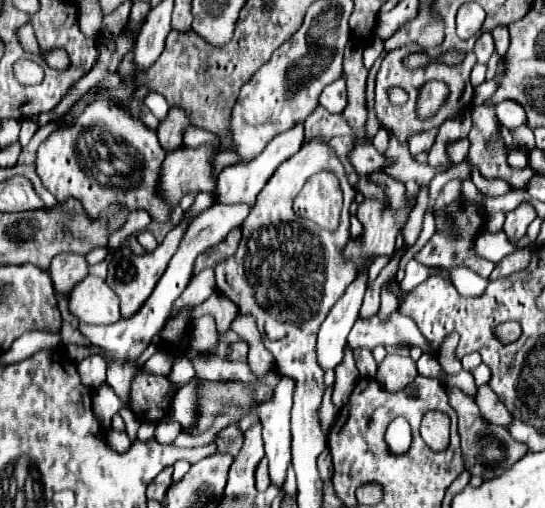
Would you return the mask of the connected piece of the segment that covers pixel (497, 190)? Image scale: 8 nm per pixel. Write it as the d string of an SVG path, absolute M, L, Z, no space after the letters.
M471 164L472 167L472 181L476 187L488 197L498 197L508 193L508 191L514 191L508 183L501 179L484 179L479 174L478 168Z

